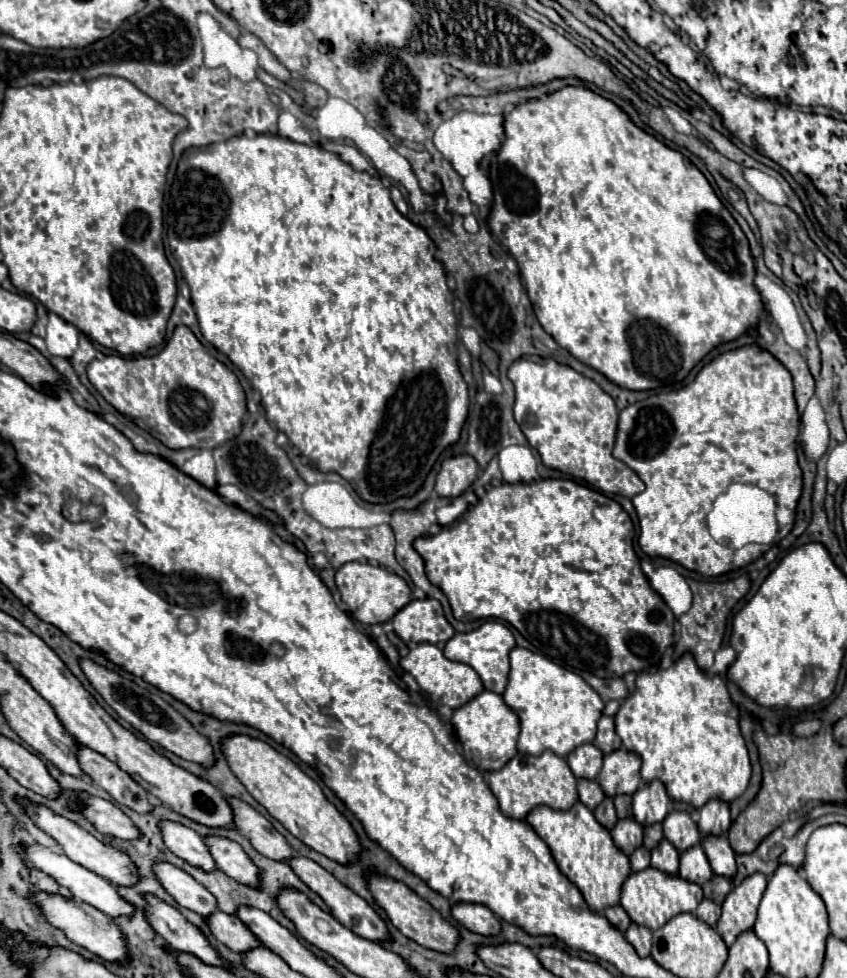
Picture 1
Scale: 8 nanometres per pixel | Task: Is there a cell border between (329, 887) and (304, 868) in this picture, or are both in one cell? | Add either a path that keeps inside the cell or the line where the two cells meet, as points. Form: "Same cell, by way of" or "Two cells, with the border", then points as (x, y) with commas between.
Same cell, by way of (332, 884)

